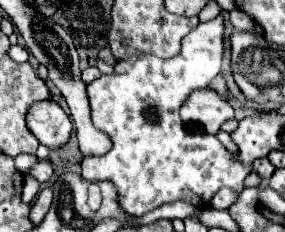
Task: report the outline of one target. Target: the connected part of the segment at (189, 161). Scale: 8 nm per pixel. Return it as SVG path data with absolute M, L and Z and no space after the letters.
M217 16L215 20L199 24L193 32L189 32L185 36L185 48L175 58L163 60L157 56L131 56L129 60L117 62L111 76L101 76L87 84L93 126L111 138L113 148L105 156L83 156L81 174L87 180L113 180L113 184L117 184L121 206L133 216L143 216L163 204L177 200L189 202L195 208L205 208L221 188L241 192L245 188L245 178L251 174L253 166L243 164L239 154L229 152L215 136L185 132L179 114L180 107L189 94L196 87L206 87L220 73L221 58L223 18Z

